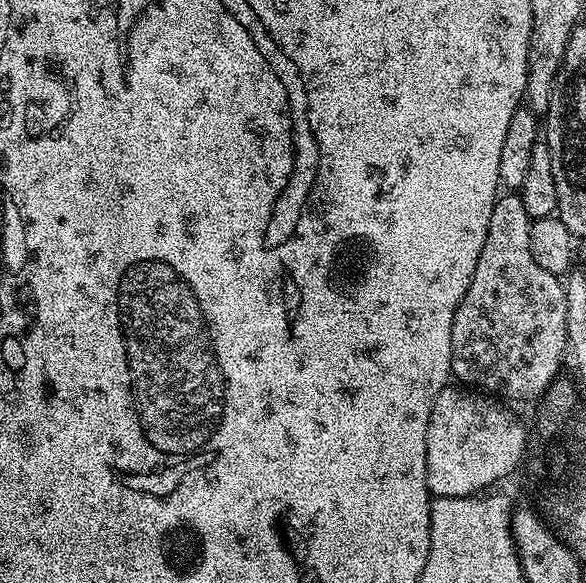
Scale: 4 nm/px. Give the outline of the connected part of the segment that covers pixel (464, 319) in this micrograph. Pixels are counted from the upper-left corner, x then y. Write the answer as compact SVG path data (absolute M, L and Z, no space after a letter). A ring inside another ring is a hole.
M505 194L493 206L491 221L487 225L487 241L483 241L483 253L479 253L471 285L467 285L467 293L453 314L451 369L452 378L458 384L513 401L509 399L533 399L540 391L541 394L548 392L558 378L557 369L565 347L567 351L567 297L564 282L535 261L531 220L520 194Z

